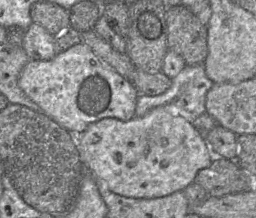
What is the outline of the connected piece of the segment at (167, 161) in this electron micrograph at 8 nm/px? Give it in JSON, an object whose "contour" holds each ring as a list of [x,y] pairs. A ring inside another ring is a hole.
{"contour":[[[163,107],[129,121],[104,118],[90,124],[79,136],[78,152],[84,171],[103,180],[112,192],[145,199],[183,191],[215,157],[205,136],[192,123]]]}

